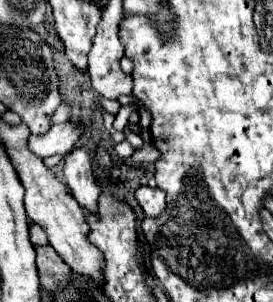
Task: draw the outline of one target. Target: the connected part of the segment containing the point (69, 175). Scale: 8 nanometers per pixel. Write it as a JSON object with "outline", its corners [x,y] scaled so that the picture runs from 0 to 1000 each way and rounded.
{"outline":[[[315,487],[271,493],[234,526],[234,599],[264,652],[322,705],[359,705],[366,613],[352,613],[352,579],[337,560],[337,507]]]}

